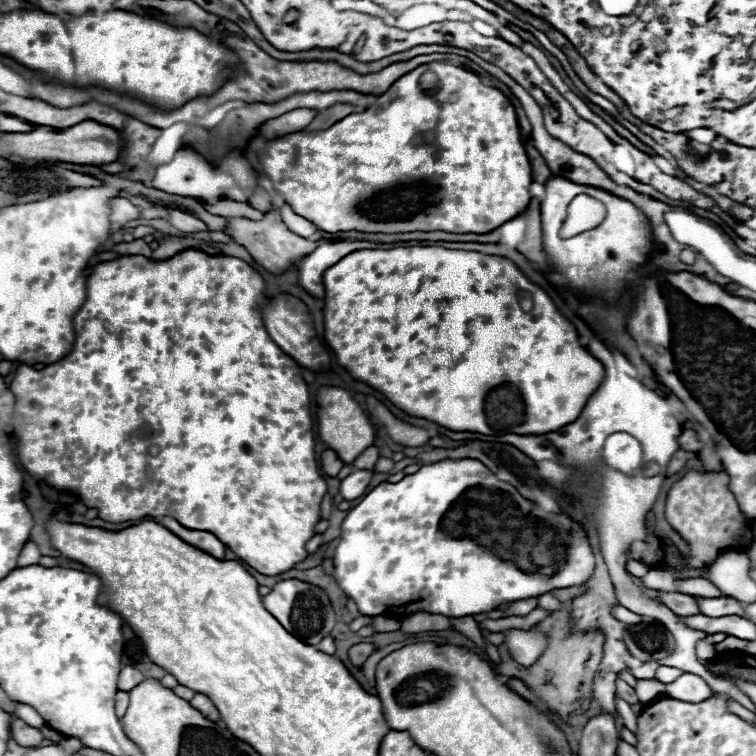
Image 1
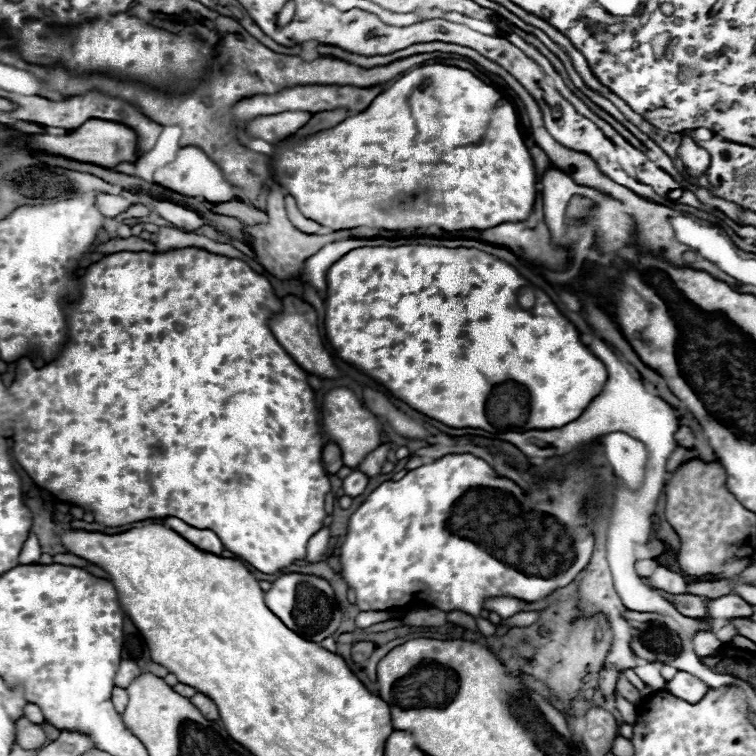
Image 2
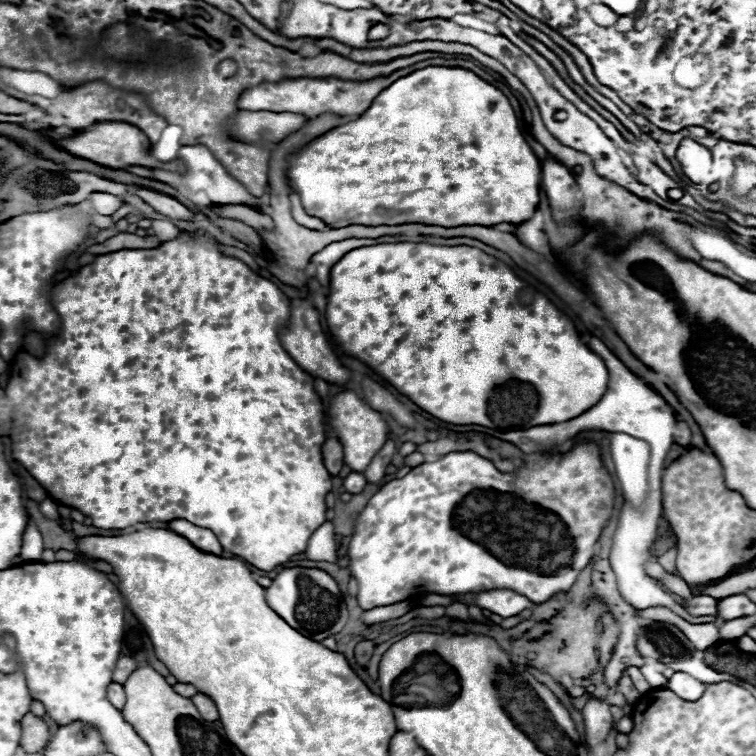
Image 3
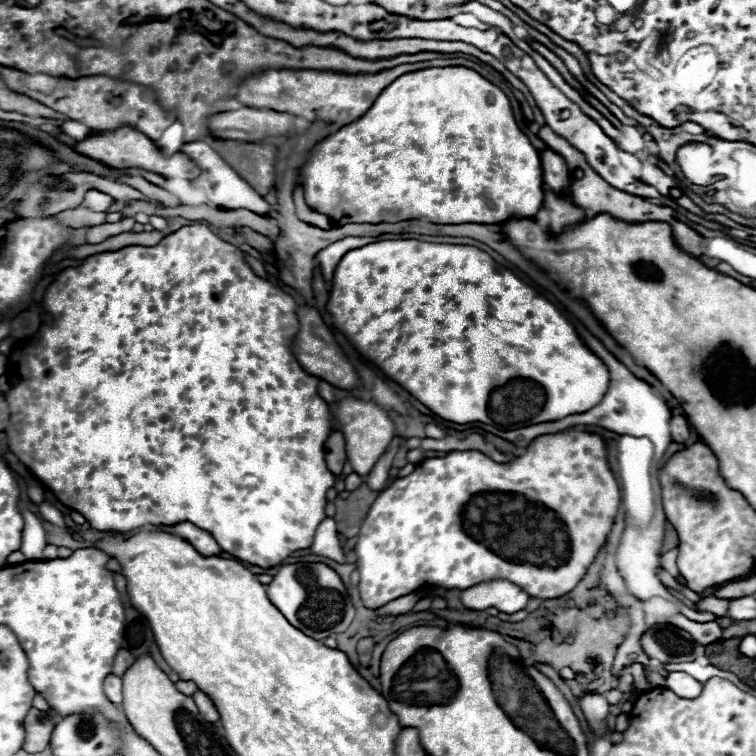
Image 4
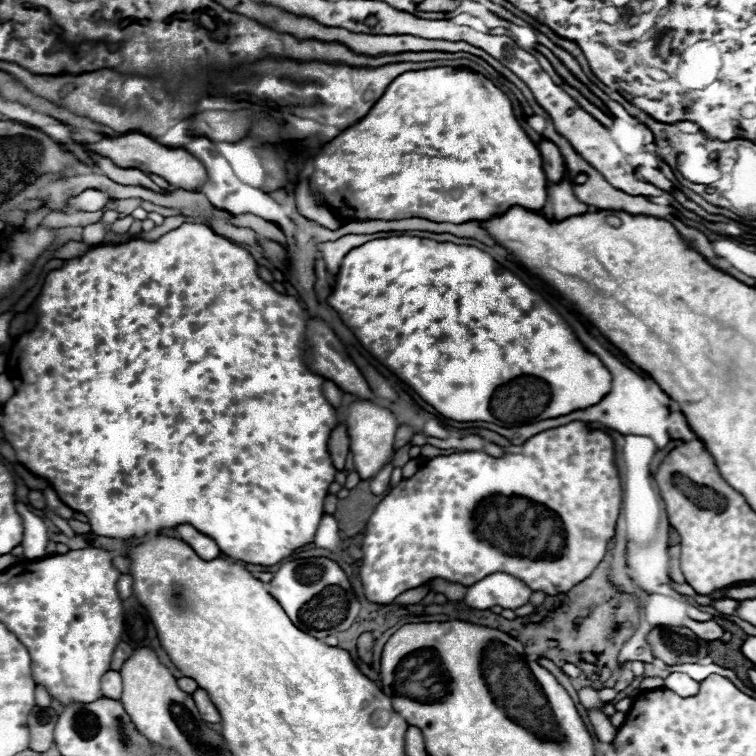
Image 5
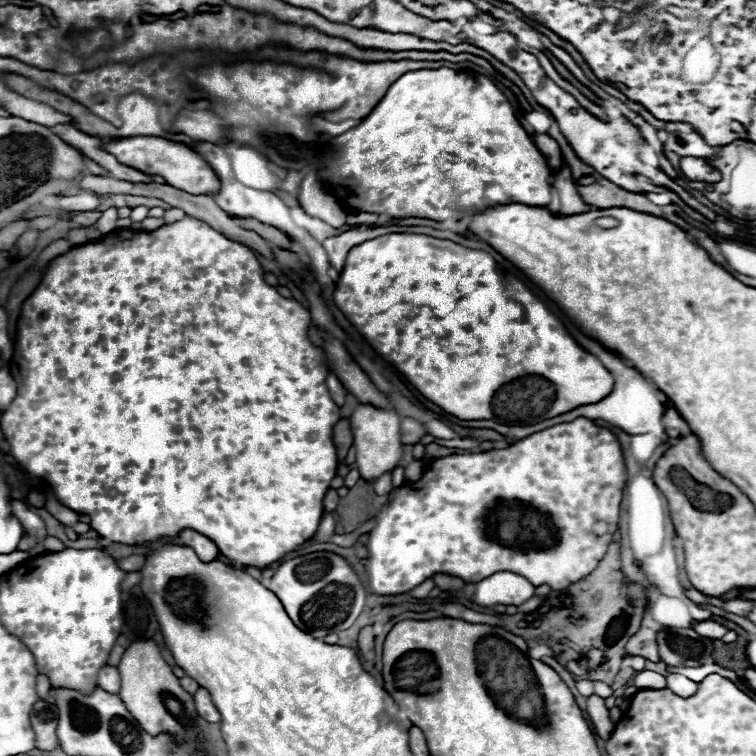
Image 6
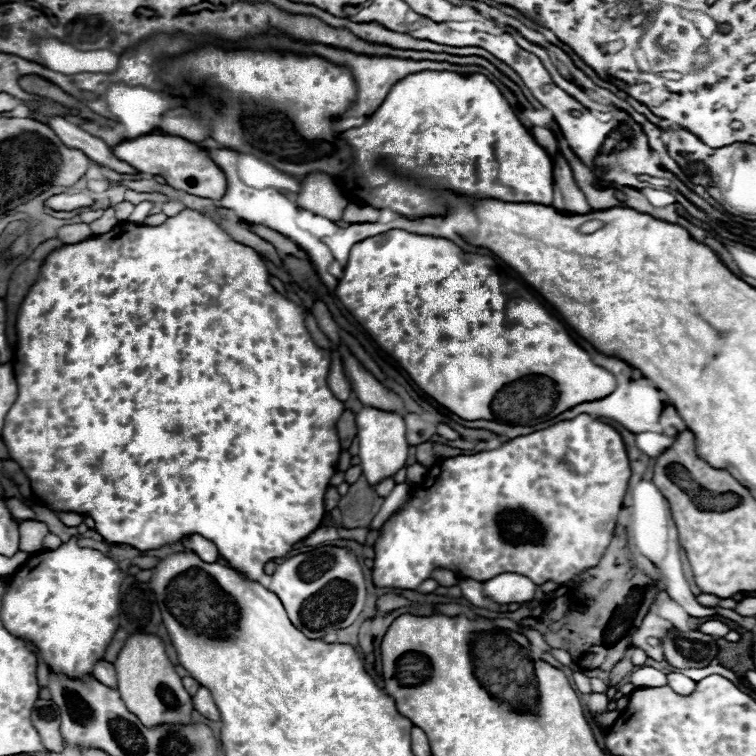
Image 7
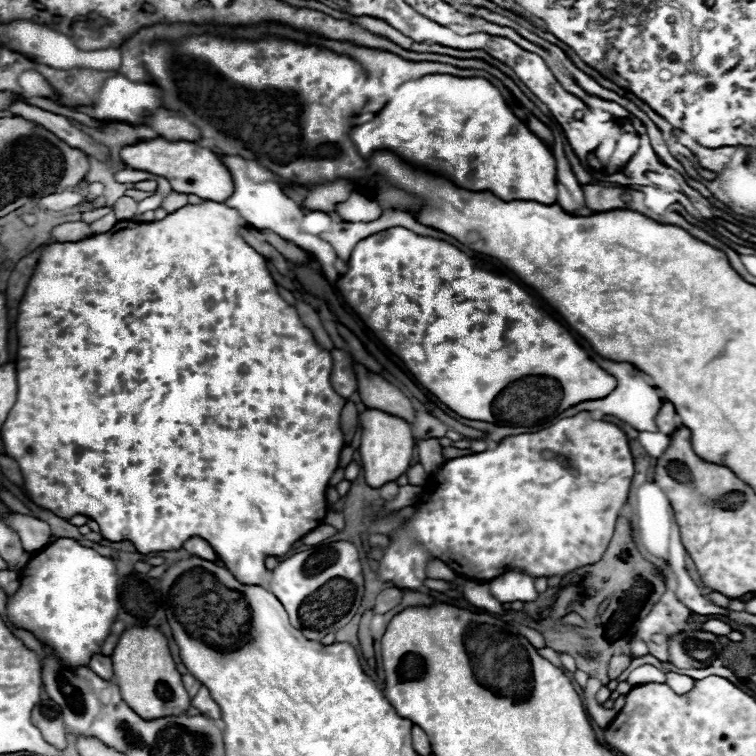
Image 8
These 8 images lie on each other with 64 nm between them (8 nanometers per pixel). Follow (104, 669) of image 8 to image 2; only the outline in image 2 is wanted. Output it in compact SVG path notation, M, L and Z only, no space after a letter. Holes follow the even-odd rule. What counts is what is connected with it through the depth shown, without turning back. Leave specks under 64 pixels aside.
M118 686L112 688L112 704L114 704L114 708L118 710L118 714L124 712L124 708L126 708L126 704L128 704L128 694L126 694L124 688L118 688Z

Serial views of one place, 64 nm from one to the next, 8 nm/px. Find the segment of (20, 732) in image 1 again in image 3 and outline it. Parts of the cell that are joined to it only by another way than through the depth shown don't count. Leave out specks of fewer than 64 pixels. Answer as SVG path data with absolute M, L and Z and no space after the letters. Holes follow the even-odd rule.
M32 712L26 714L26 718L22 718L22 742L20 746L34 754L34 752L40 752L48 746L48 740L50 740L50 730L48 730L48 724L44 722L44 718L38 718L34 716Z

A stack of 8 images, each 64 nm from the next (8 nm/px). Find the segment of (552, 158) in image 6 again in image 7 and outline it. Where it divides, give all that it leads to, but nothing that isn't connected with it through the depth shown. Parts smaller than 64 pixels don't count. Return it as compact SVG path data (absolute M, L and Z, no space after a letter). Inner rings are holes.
M534 126L530 132L532 132L532 136L536 138L536 142L538 142L538 144L540 144L540 146L554 158L556 150L558 150L554 132L550 132L550 130L546 130L546 128L540 128L540 126Z

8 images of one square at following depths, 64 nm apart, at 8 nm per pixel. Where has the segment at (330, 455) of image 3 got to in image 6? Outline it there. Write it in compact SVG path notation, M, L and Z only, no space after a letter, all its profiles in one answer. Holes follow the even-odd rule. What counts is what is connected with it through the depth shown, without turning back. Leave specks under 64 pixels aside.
M342 418L334 426L334 444L336 444L336 450L338 450L338 458L340 460L346 456L346 452L352 446L352 442L354 442L354 436L352 436L352 428L350 428L350 420L348 418Z

